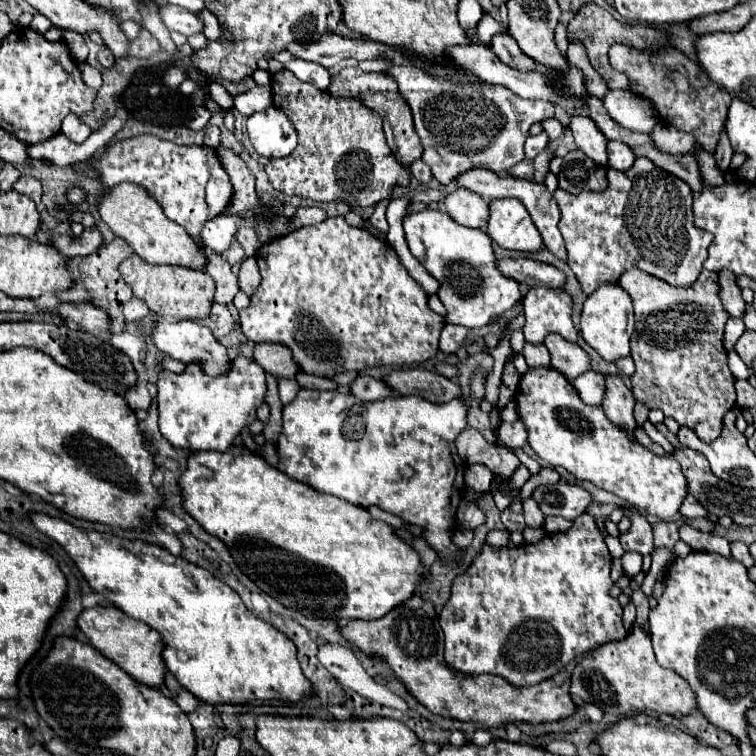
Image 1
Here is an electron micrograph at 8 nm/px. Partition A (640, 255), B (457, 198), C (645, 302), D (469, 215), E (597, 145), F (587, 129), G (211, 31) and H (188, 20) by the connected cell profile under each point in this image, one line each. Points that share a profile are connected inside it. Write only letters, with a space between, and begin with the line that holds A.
A
B D
C
E F
G
H

